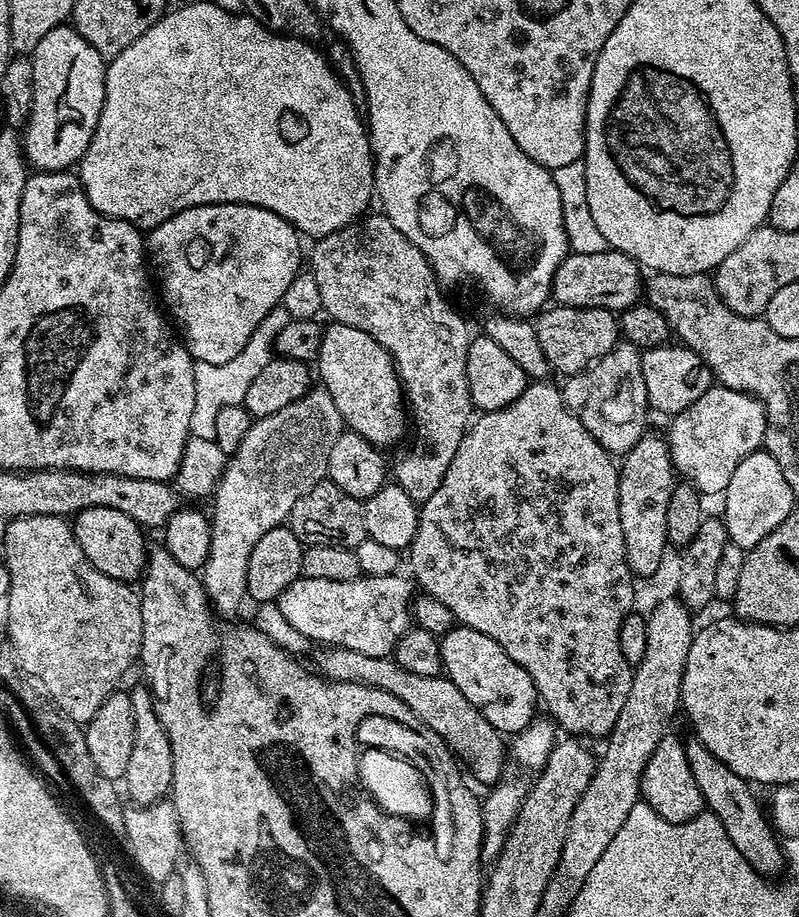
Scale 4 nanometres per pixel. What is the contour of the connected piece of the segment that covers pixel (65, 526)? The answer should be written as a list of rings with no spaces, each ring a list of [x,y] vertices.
[[[18,516],[14,520],[7,521],[6,527],[8,529],[4,532],[4,564],[8,567],[9,572],[6,627],[11,655],[18,658],[18,662],[29,676],[39,680],[40,685],[52,695],[54,702],[58,702],[58,706],[65,714],[75,720],[87,722],[90,718],[94,718],[94,714],[98,714],[98,706],[102,706],[102,702],[106,702],[108,695],[117,691],[119,684],[116,683],[127,674],[128,667],[137,663],[142,646],[142,626],[144,625],[137,589],[131,583],[110,578],[106,574],[102,574],[102,570],[95,568],[90,562],[90,558],[86,558],[86,554],[82,554],[82,546],[78,546],[78,538],[72,533],[72,524],[65,517]]]

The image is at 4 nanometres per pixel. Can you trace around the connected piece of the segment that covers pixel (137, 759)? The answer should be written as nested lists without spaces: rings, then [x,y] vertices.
[[[147,687],[131,689],[128,697],[130,706],[134,706],[134,751],[130,753],[122,788],[133,805],[158,804],[172,791],[174,758],[170,754],[170,738],[166,730],[162,730],[162,722],[158,722],[152,694]]]

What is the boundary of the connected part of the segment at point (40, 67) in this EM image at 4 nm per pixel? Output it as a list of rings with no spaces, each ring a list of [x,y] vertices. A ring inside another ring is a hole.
[[[67,23],[58,25],[44,35],[42,42],[38,42],[31,52],[30,59],[34,70],[34,102],[28,123],[22,128],[24,155],[37,172],[62,172],[79,165],[96,133],[104,105],[106,60]]]

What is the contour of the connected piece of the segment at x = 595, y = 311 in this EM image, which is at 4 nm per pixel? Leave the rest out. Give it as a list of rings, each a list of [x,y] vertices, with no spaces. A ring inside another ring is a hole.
[[[548,306],[535,317],[534,323],[549,369],[557,368],[564,378],[585,372],[589,364],[610,354],[622,340],[617,313],[605,308]]]

